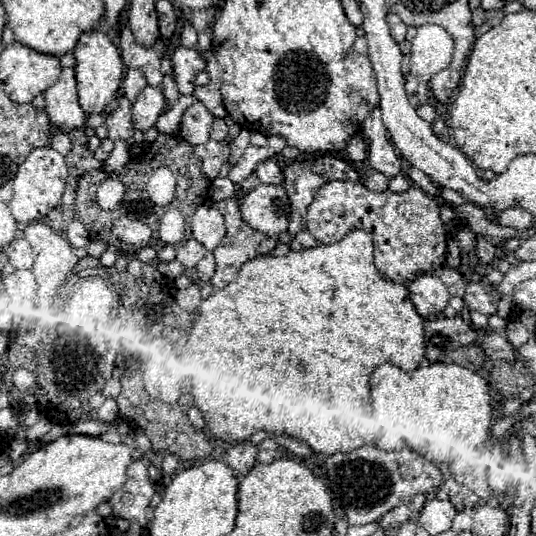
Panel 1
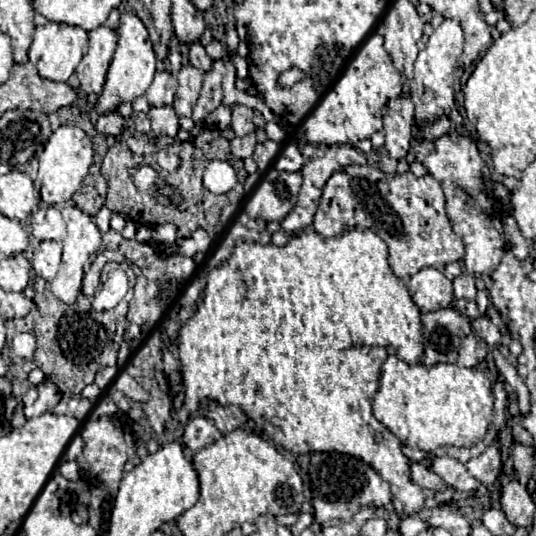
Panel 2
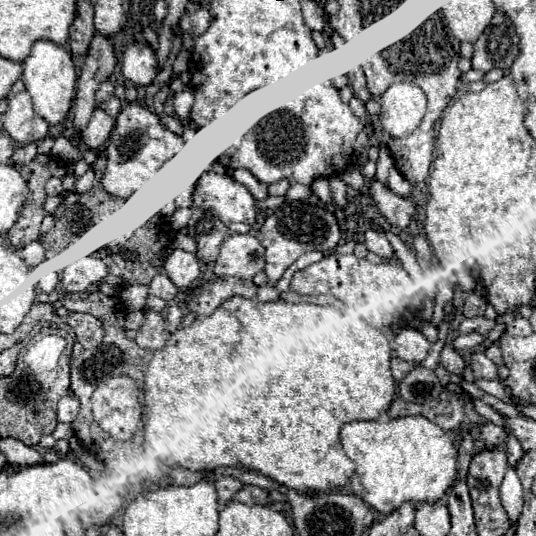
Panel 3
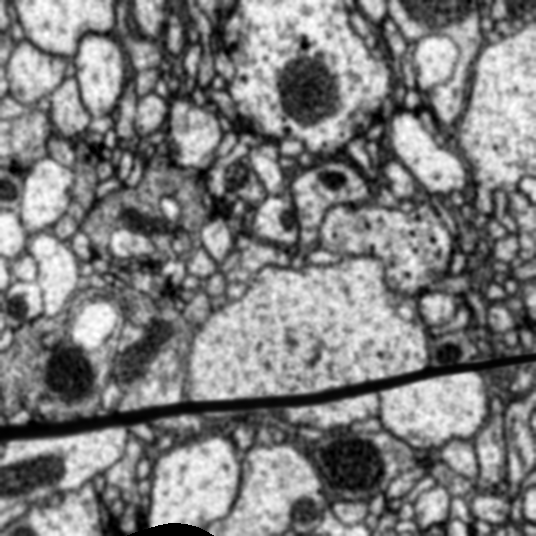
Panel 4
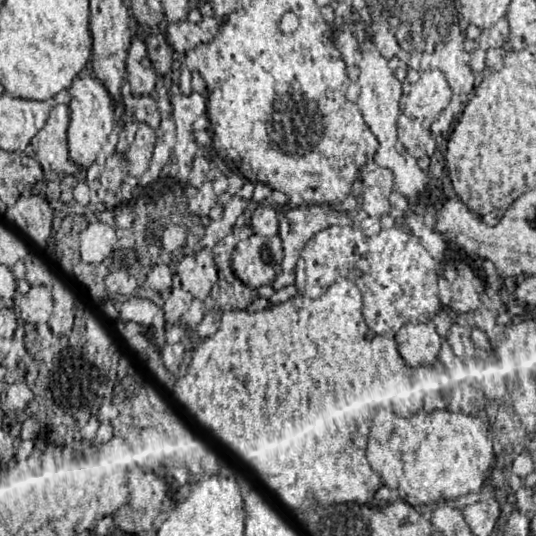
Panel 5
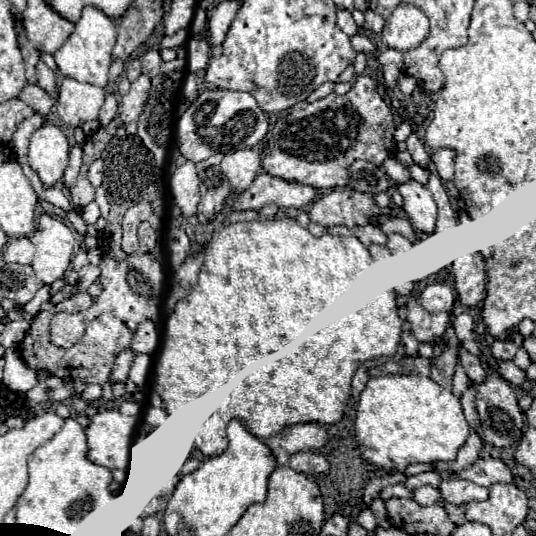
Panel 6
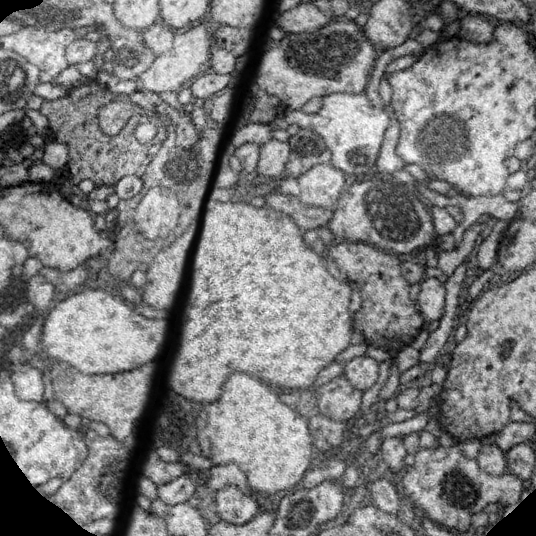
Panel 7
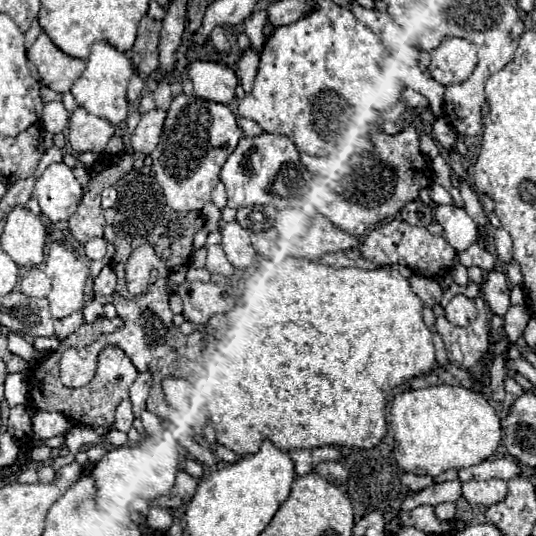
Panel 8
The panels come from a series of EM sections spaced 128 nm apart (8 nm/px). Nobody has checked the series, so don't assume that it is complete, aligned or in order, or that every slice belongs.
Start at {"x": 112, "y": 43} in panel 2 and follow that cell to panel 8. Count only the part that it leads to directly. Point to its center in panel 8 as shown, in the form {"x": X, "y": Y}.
{"x": 87, "y": 133}

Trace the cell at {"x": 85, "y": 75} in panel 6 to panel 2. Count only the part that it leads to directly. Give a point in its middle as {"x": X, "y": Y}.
{"x": 131, "y": 71}

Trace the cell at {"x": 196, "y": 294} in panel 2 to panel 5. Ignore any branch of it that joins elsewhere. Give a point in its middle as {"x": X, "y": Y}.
{"x": 172, "y": 355}

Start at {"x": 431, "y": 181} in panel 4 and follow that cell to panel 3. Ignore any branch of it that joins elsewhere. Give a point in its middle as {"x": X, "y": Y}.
{"x": 398, "y": 211}

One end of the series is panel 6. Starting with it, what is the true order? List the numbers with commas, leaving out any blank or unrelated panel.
6, 8, 7, 3, 4, 1, 5, 2

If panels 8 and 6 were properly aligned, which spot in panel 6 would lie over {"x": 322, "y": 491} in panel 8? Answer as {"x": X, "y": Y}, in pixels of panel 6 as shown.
{"x": 290, "y": 479}

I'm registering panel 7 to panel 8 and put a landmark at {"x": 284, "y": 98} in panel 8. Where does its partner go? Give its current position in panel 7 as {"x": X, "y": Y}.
{"x": 424, "y": 96}

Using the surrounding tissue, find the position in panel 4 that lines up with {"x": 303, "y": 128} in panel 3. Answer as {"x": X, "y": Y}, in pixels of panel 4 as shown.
{"x": 331, "y": 80}

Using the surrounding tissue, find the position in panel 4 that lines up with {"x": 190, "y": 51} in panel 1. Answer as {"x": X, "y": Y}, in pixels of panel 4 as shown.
{"x": 197, "y": 58}

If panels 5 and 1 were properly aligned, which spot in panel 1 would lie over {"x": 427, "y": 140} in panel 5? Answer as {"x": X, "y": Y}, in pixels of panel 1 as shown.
{"x": 431, "y": 95}

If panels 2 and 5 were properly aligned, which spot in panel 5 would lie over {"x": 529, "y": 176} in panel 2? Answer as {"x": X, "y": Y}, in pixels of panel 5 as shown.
{"x": 507, "y": 217}

